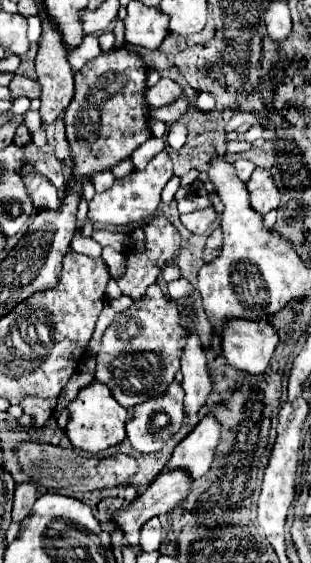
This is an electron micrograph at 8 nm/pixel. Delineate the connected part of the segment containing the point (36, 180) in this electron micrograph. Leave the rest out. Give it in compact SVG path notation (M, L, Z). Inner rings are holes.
M35 173L35 175L25 177L23 181L25 181L29 197L37 209L55 209L55 205L59 205L57 187L45 175Z

